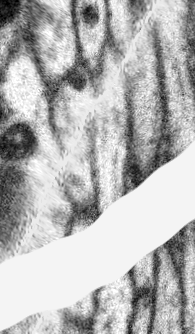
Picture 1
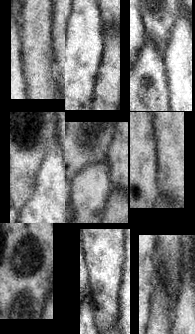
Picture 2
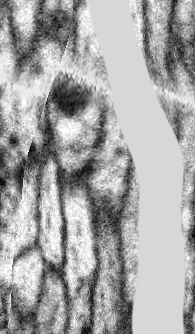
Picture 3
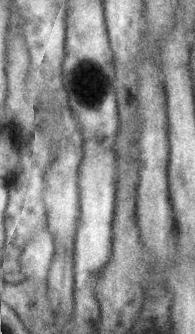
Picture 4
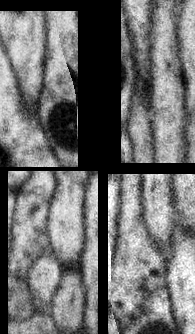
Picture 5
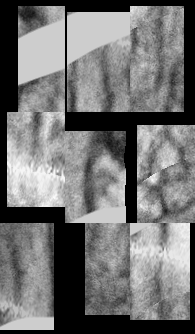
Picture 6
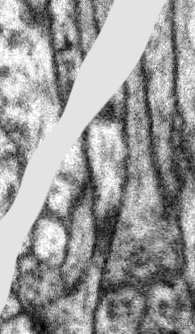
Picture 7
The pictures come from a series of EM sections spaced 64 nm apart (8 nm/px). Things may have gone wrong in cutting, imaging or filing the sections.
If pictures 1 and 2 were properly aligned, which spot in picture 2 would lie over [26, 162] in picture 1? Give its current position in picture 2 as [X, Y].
[37, 275]

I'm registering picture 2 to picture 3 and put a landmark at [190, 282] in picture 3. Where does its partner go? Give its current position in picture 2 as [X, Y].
[151, 170]

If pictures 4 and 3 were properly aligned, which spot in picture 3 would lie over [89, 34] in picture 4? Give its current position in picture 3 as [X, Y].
[46, 64]

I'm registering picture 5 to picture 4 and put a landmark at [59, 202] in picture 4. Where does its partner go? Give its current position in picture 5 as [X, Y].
[66, 233]

